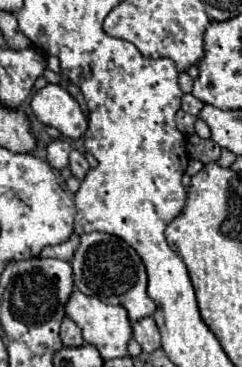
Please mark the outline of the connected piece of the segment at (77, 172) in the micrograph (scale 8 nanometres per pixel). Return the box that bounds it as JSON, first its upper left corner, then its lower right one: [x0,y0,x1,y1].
[69,151,89,181]

